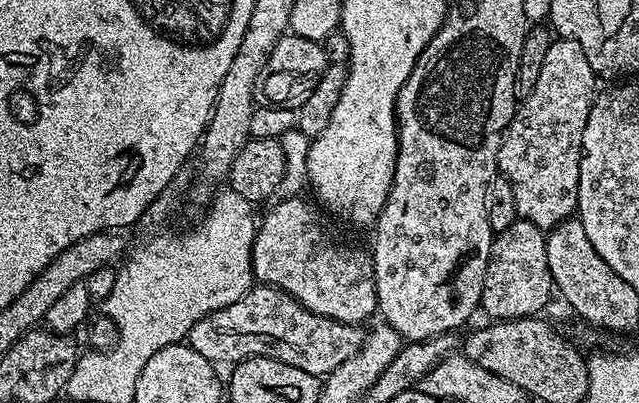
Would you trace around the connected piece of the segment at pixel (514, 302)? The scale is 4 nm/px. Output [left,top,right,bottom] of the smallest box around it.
[480,219,555,321]

